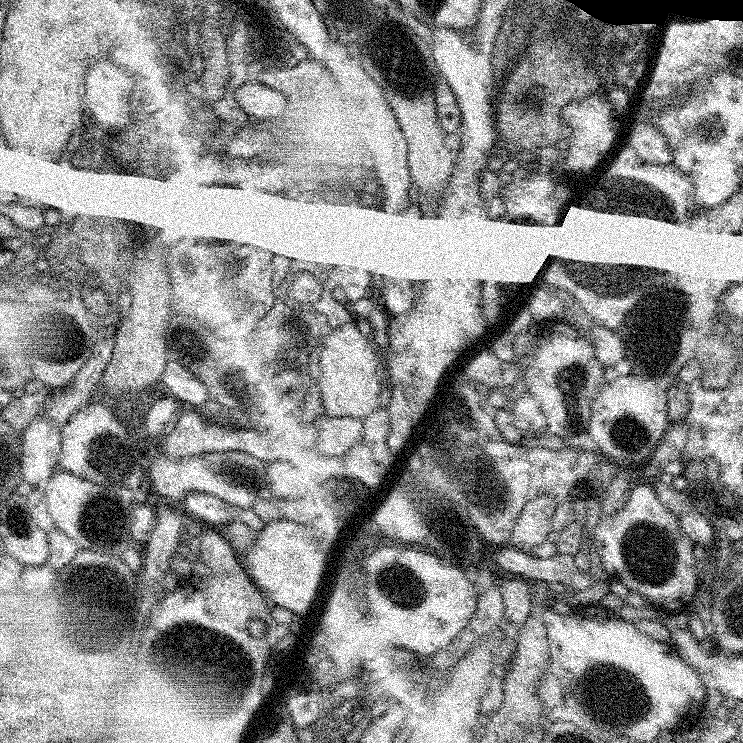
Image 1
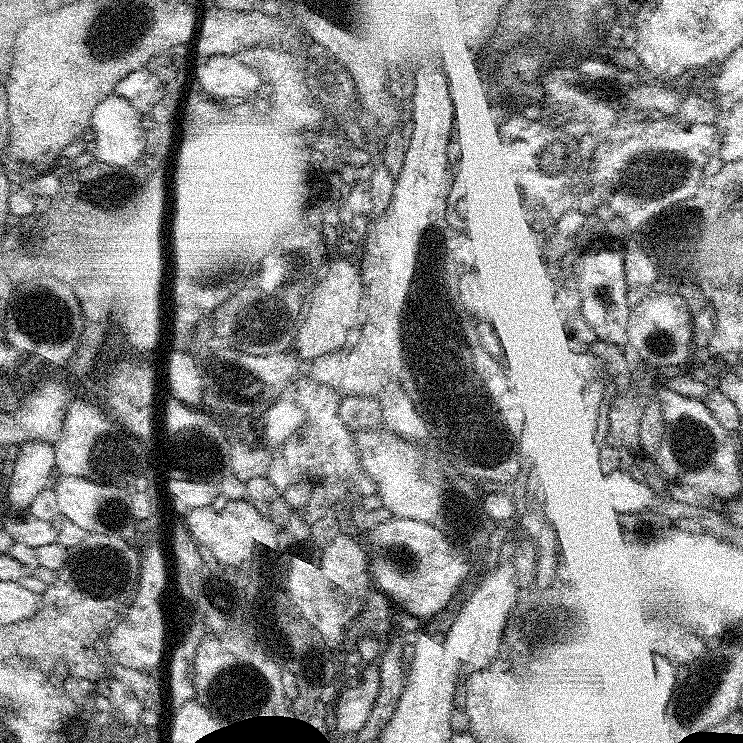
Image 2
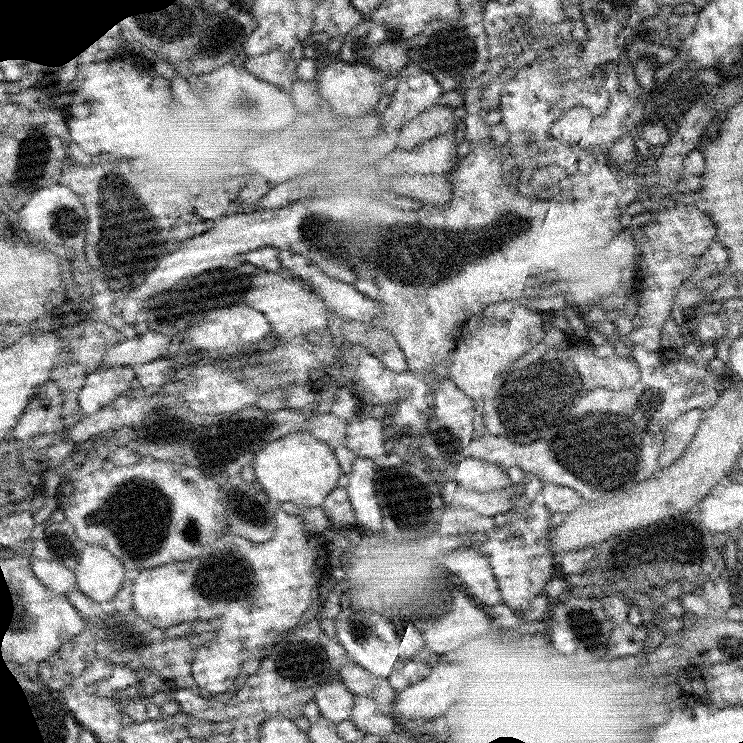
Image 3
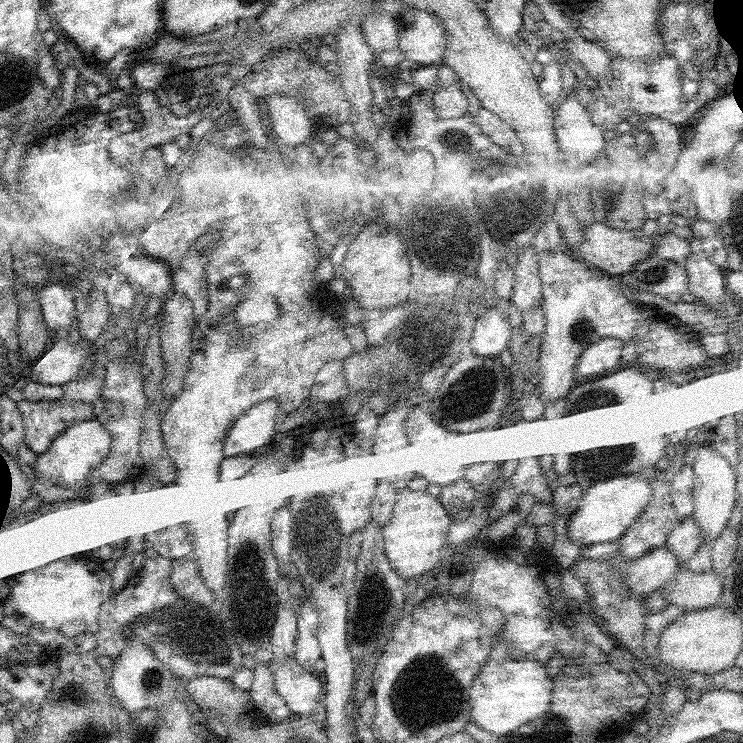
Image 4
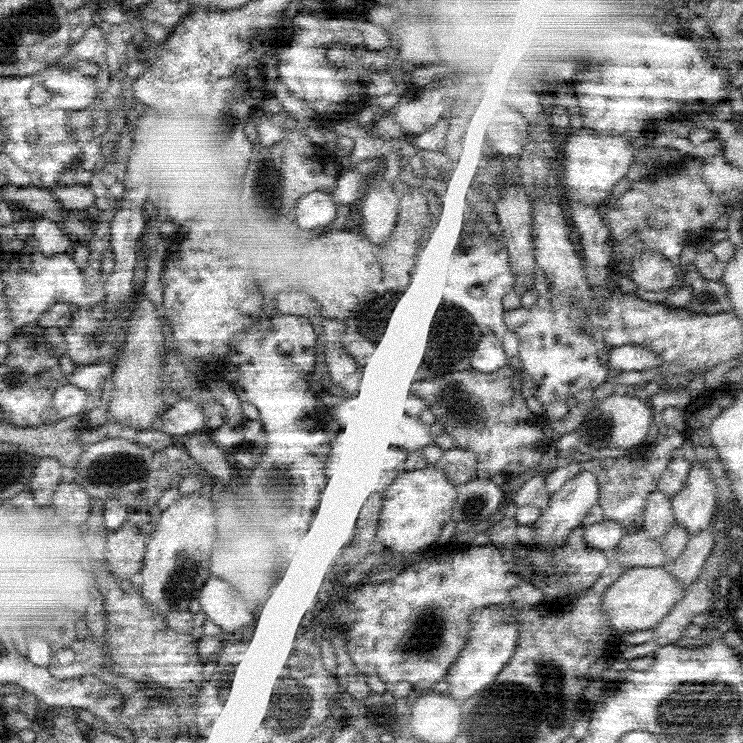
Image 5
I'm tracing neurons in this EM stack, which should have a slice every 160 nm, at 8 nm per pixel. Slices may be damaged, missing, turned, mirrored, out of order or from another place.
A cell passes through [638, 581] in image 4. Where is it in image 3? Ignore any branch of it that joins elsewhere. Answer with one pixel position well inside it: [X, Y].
[334, 701]

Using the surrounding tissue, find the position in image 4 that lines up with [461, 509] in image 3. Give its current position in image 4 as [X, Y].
[521, 352]

